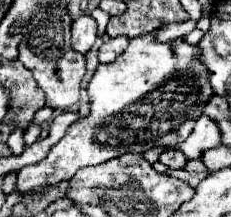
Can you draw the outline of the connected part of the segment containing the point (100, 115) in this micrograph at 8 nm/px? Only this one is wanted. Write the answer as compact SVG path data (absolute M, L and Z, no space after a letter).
M158 31L148 35L138 35L130 39L126 51L108 65L98 65L96 73L88 83L90 95L90 117L80 119L68 127L68 133L54 145L46 159L36 165L26 165L18 171L16 189L20 193L44 193L52 189L58 181L68 181L78 169L88 165L100 165L112 157L120 157L122 153L144 153L158 145L178 145L192 133L196 119L204 113L206 103L212 99L214 91L208 83L208 71L204 63L200 63L198 45L186 43L182 37L174 41L158 41Z

